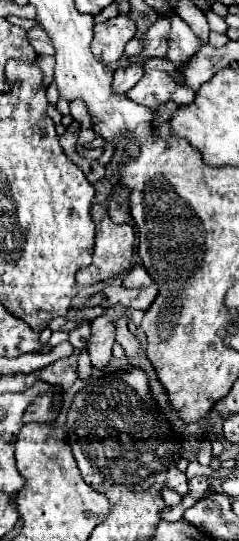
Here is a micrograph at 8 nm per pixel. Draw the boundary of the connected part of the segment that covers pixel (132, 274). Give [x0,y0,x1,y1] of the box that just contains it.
[123,265,153,289]

